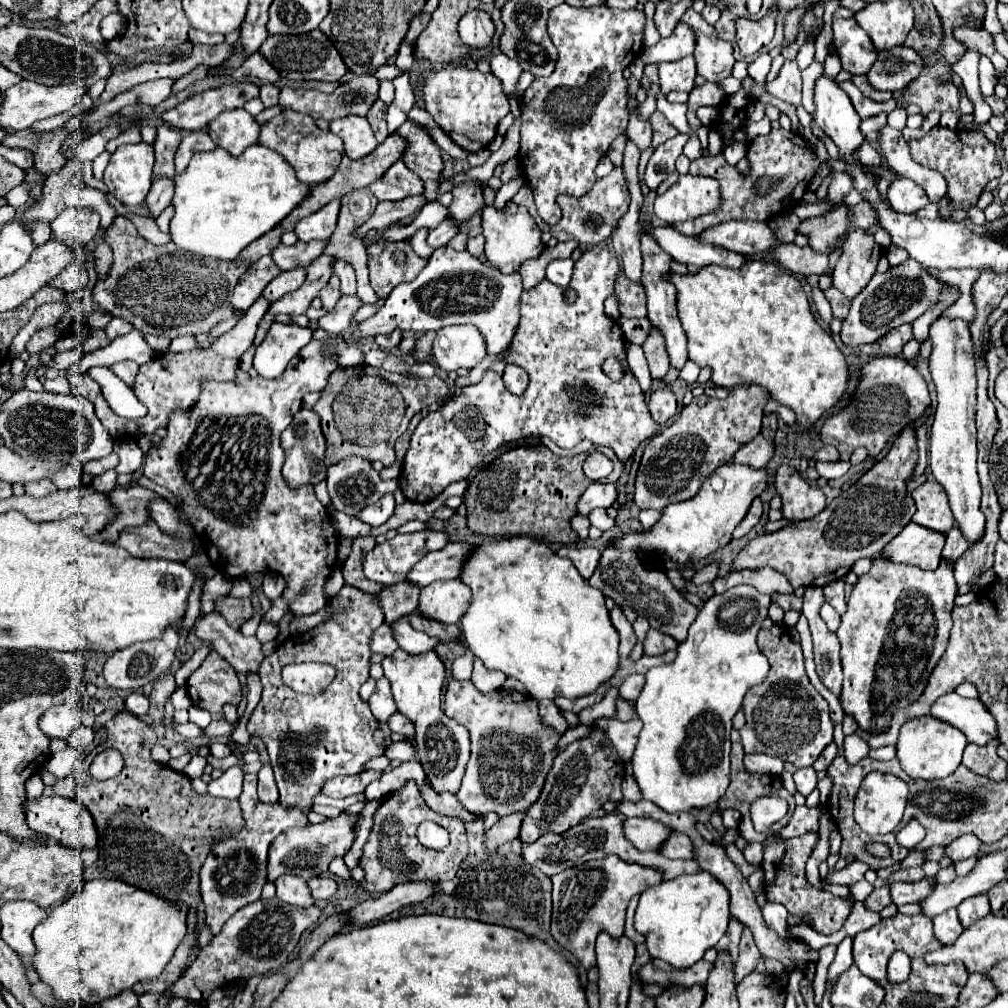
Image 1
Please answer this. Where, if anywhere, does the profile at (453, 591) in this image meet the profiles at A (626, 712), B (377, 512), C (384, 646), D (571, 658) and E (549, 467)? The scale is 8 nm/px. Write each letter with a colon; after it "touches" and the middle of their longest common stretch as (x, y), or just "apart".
A: apart
B: apart
C: apart
D: touches (469, 601)
E: apart

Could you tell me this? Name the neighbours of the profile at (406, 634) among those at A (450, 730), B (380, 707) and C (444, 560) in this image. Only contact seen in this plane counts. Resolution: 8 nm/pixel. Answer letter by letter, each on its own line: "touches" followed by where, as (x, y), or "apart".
A: touches (414, 653)
B: apart
C: apart

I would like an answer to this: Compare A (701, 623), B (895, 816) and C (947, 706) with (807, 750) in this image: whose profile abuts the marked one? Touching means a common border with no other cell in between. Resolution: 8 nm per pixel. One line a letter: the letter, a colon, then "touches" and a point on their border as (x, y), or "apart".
A: touches (767, 671)
B: apart
C: apart

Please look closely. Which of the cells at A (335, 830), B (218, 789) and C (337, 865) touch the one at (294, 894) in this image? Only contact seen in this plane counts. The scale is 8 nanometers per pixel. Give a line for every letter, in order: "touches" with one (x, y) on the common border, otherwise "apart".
A: touches (291, 874)
B: apart
C: apart

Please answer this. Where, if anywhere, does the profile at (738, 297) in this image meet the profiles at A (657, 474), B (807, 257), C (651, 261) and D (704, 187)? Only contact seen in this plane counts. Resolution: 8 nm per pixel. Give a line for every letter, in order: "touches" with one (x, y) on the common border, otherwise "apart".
A: touches (756, 385)
B: touches (785, 269)
C: touches (678, 314)
D: apart

